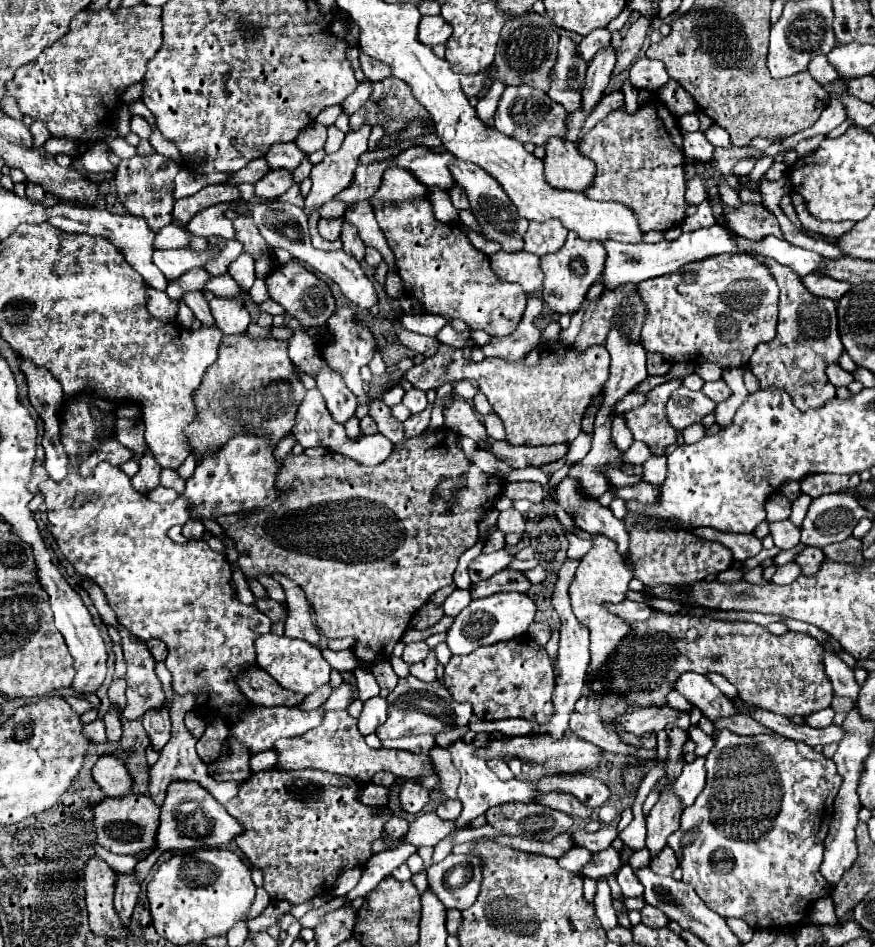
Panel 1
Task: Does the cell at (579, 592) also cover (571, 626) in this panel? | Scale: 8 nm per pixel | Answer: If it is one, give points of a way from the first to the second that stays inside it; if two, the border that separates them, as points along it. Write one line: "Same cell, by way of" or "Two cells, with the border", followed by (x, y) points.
Two cells, with the border (579, 559), (578, 569), (569, 587), (569, 595), (574, 614), (589, 630), (589, 649), (591, 654), (591, 662), (587, 669), (589, 678)

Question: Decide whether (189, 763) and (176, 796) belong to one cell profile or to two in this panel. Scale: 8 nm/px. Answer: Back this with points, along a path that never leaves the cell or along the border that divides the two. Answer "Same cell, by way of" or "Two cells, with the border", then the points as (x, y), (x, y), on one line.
Two cells, with the border (161, 807), (166, 799), (168, 786), (177, 781), (198, 783), (210, 792), (220, 804), (225, 805)

